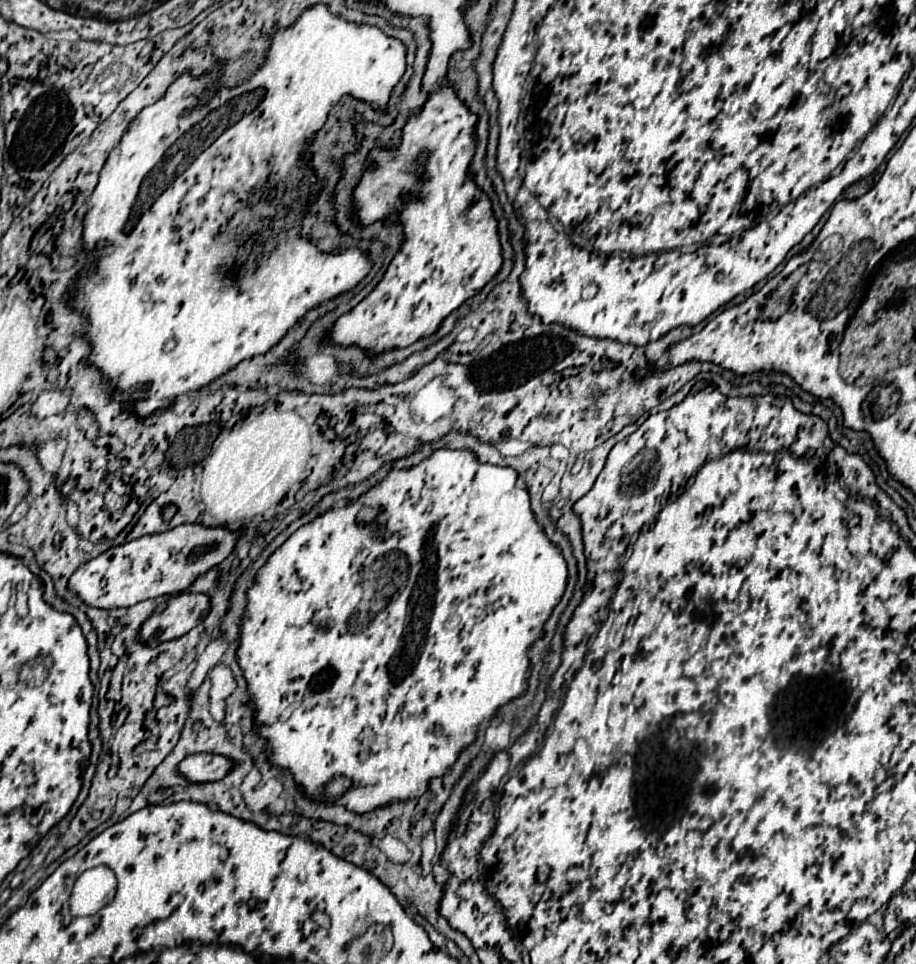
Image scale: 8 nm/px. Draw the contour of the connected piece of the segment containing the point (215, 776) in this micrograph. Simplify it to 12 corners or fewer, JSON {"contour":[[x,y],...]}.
{"contour":[[188,755],[178,773],[190,783],[220,781],[232,769],[224,755]]}

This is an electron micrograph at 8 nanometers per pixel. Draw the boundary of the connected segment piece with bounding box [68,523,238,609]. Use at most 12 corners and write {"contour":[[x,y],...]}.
{"contour":[[186,523],[110,547],[68,589],[96,609],[186,591],[238,533]]}

